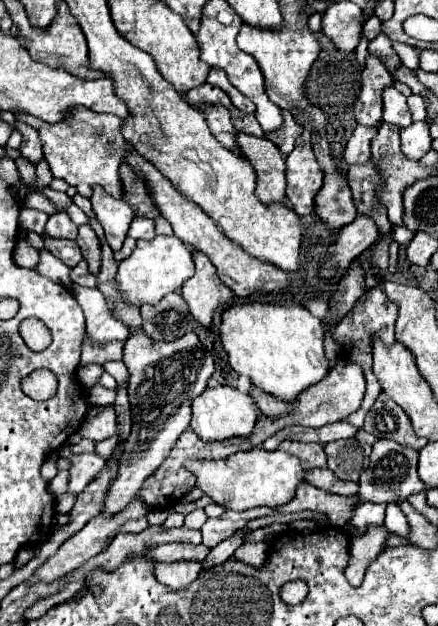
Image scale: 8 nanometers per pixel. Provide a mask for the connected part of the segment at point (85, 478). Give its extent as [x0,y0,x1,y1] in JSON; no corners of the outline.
[59,444,105,493]

